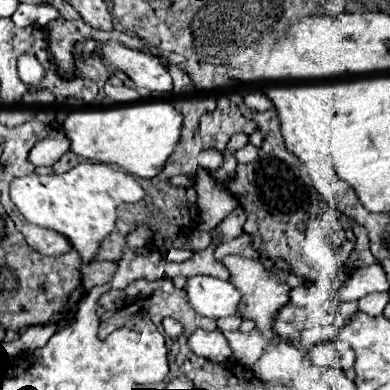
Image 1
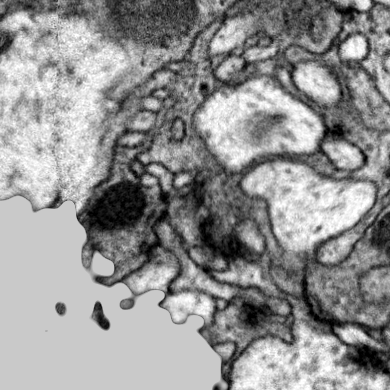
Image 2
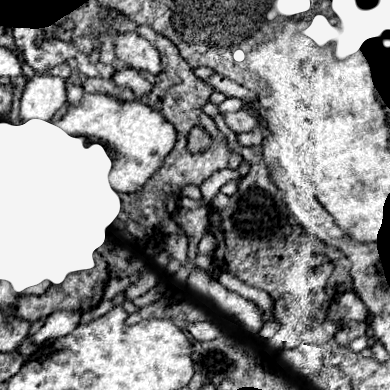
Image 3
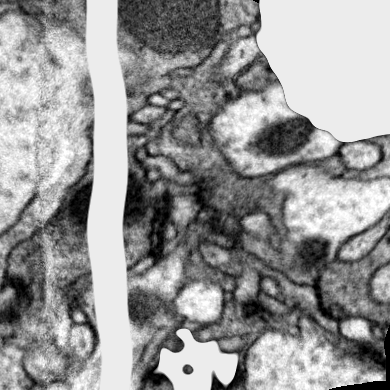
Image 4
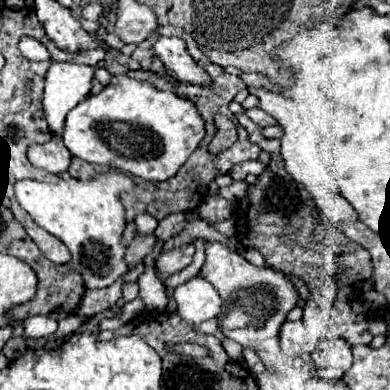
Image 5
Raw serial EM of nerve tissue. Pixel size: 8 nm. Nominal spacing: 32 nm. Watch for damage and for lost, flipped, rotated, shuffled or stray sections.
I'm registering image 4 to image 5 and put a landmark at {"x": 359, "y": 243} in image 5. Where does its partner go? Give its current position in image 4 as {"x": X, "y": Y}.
{"x": 19, "y": 243}

